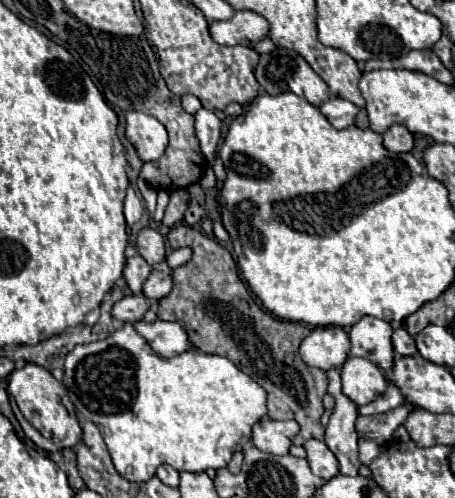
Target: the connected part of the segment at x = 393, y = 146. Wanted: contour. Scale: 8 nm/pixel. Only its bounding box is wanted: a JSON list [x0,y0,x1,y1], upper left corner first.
[383,124,413,152]

